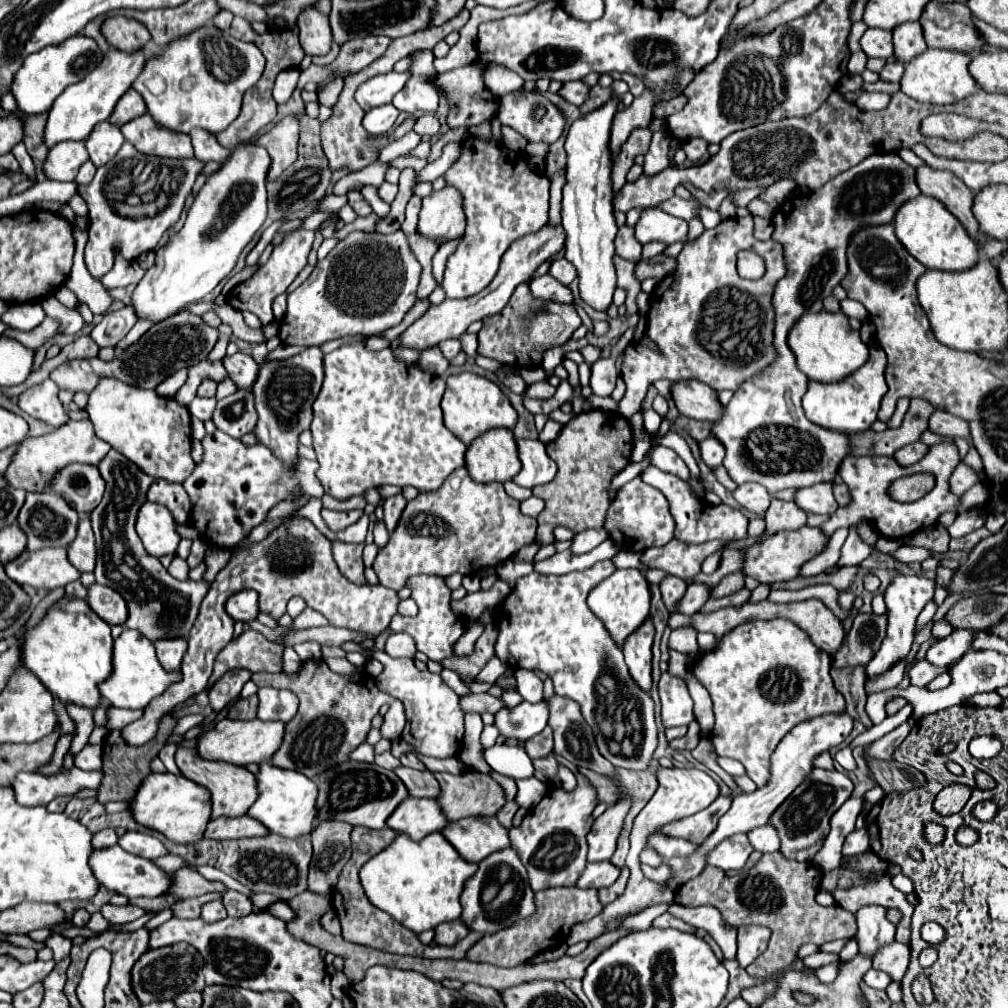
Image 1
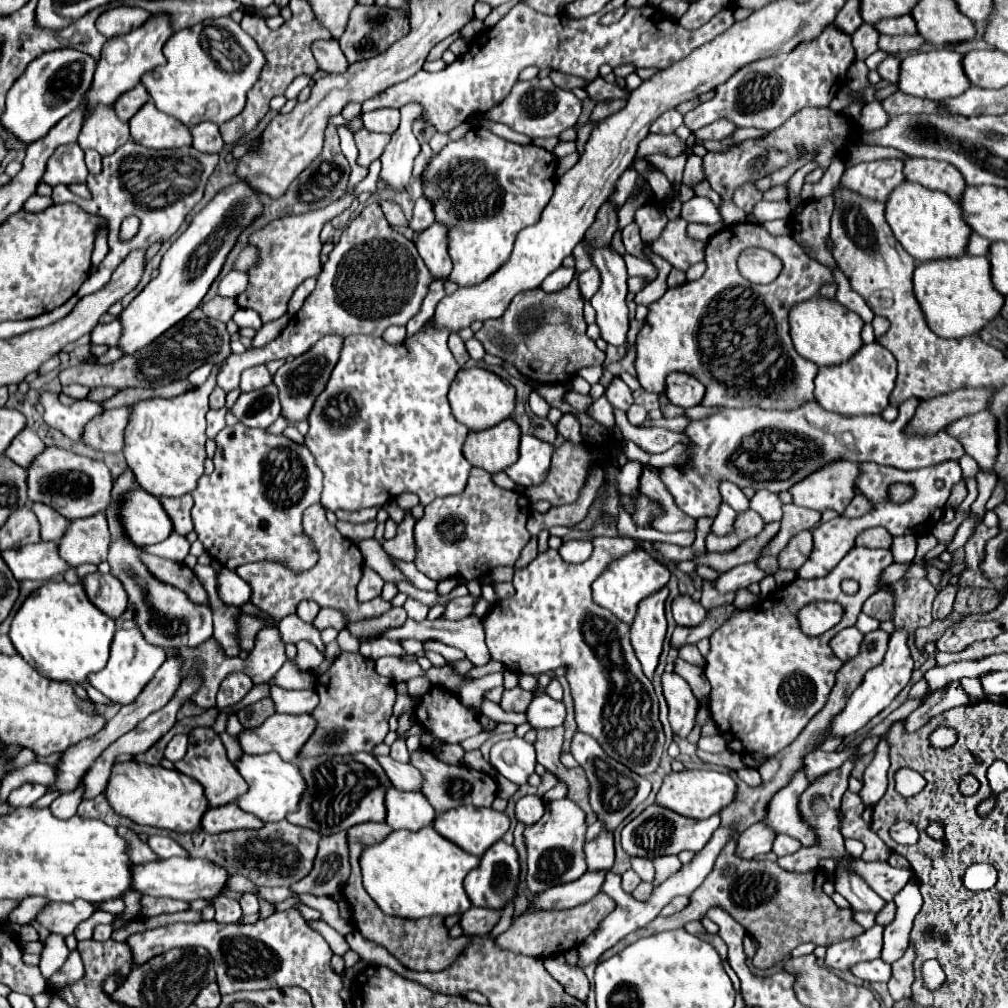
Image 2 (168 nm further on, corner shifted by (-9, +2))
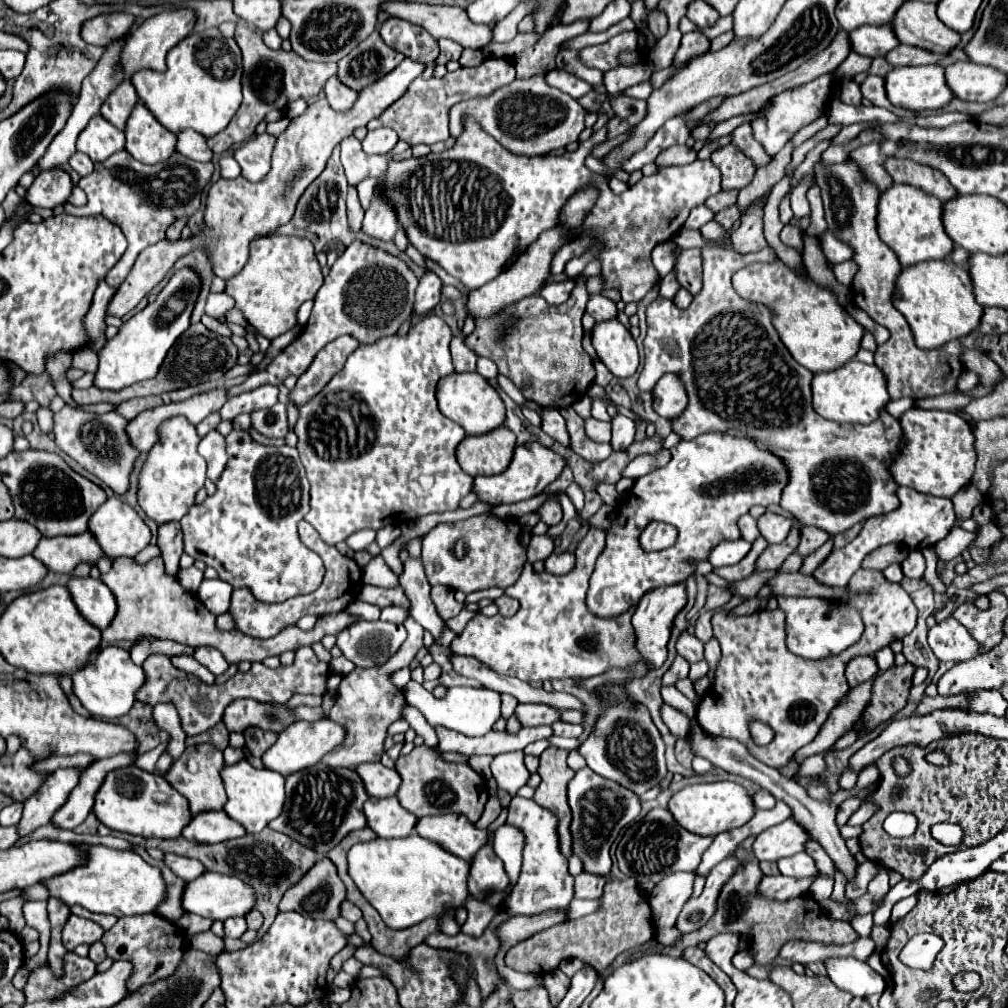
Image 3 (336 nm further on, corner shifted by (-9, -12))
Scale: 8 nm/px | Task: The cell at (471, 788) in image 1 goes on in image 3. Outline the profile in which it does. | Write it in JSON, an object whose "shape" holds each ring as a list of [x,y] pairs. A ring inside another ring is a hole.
{"shape":[[[419,745],[409,755],[397,757],[395,769],[401,775],[401,785],[395,797],[401,803],[401,807],[413,813],[415,817],[461,813],[471,823],[475,823],[481,817],[483,807],[489,799],[485,779],[479,773],[475,773],[469,767],[469,763],[445,761],[443,757],[439,757],[435,749],[429,749],[427,745]]]}

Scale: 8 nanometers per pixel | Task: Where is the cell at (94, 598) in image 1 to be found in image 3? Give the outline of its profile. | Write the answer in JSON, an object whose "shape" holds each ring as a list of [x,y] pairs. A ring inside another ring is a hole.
{"shape":[[[71,575],[67,581],[67,589],[79,613],[91,625],[95,625],[97,629],[105,629],[111,623],[117,611],[117,603],[113,593],[101,579],[93,579],[93,577],[79,579],[77,575]]]}

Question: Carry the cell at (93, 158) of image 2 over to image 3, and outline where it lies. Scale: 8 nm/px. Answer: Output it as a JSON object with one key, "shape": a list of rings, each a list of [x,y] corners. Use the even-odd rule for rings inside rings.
{"shape":[[[75,153],[75,155],[69,159],[69,165],[71,165],[81,177],[85,177],[85,175],[89,175],[89,173],[93,171],[93,161],[91,161],[87,155],[83,155],[83,153]]]}

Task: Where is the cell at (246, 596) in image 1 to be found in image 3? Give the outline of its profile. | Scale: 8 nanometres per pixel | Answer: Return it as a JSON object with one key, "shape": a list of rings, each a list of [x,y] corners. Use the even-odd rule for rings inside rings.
{"shape":[[[203,579],[197,591],[199,601],[215,615],[221,615],[229,609],[231,593],[233,593],[233,587],[221,579]]]}

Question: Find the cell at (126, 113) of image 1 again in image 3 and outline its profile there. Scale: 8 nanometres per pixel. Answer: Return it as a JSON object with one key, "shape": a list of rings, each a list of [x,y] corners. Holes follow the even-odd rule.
{"shape":[[[123,79],[119,83],[119,87],[115,91],[111,91],[111,95],[105,99],[105,103],[101,107],[101,115],[109,123],[113,123],[117,129],[123,129],[127,119],[129,119],[129,113],[135,107],[137,101],[139,101],[139,97],[135,93],[133,83]]]}

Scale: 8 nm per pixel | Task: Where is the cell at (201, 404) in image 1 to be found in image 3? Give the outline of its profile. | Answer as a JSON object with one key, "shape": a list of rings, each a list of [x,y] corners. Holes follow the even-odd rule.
{"shape":[[[219,431],[207,433],[199,443],[199,453],[207,461],[207,479],[217,483],[219,475],[223,473],[223,469],[227,465],[225,437]]]}

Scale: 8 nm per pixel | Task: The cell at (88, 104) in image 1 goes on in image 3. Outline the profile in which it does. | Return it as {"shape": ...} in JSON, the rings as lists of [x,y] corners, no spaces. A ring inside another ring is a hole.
{"shape":[[[171,9],[163,11],[155,17],[145,19],[137,29],[133,29],[131,37],[127,39],[123,53],[121,53],[121,65],[125,69],[125,77],[131,77],[139,69],[153,69],[153,71],[165,71],[165,55],[171,47],[175,47],[181,39],[185,39],[197,23],[197,15],[193,9]]]}

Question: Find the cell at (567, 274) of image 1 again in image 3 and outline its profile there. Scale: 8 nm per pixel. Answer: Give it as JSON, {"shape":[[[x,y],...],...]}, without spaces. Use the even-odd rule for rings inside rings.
{"shape":[[[591,295],[589,303],[587,303],[587,313],[593,315],[593,319],[597,323],[603,323],[607,319],[615,319],[617,317],[617,307],[611,299],[603,297],[603,295]]]}

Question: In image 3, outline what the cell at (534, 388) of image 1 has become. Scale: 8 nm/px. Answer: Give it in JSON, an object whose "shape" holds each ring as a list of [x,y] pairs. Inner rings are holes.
{"shape":[[[591,417],[585,421],[585,433],[595,443],[609,443],[611,441],[611,423],[603,423],[603,421],[597,421]]]}

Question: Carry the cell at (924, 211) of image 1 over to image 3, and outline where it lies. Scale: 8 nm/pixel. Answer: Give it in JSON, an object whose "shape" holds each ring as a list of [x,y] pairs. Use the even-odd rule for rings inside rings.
{"shape":[[[893,183],[879,195],[877,233],[895,251],[901,265],[915,265],[929,259],[945,259],[953,251],[953,241],[943,231],[941,201],[913,185]]]}

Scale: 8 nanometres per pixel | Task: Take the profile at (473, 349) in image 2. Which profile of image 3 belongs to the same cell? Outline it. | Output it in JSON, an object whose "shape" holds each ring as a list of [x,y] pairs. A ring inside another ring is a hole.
{"shape":[[[479,357],[479,361],[477,361],[477,373],[481,373],[485,379],[495,379],[497,377],[497,365],[491,359]]]}

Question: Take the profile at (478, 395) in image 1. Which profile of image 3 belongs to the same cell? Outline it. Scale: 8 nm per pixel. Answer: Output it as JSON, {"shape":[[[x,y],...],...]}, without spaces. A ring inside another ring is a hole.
{"shape":[[[451,373],[437,383],[439,411],[451,421],[459,423],[467,435],[483,435],[503,425],[505,405],[499,393],[479,373]]]}

